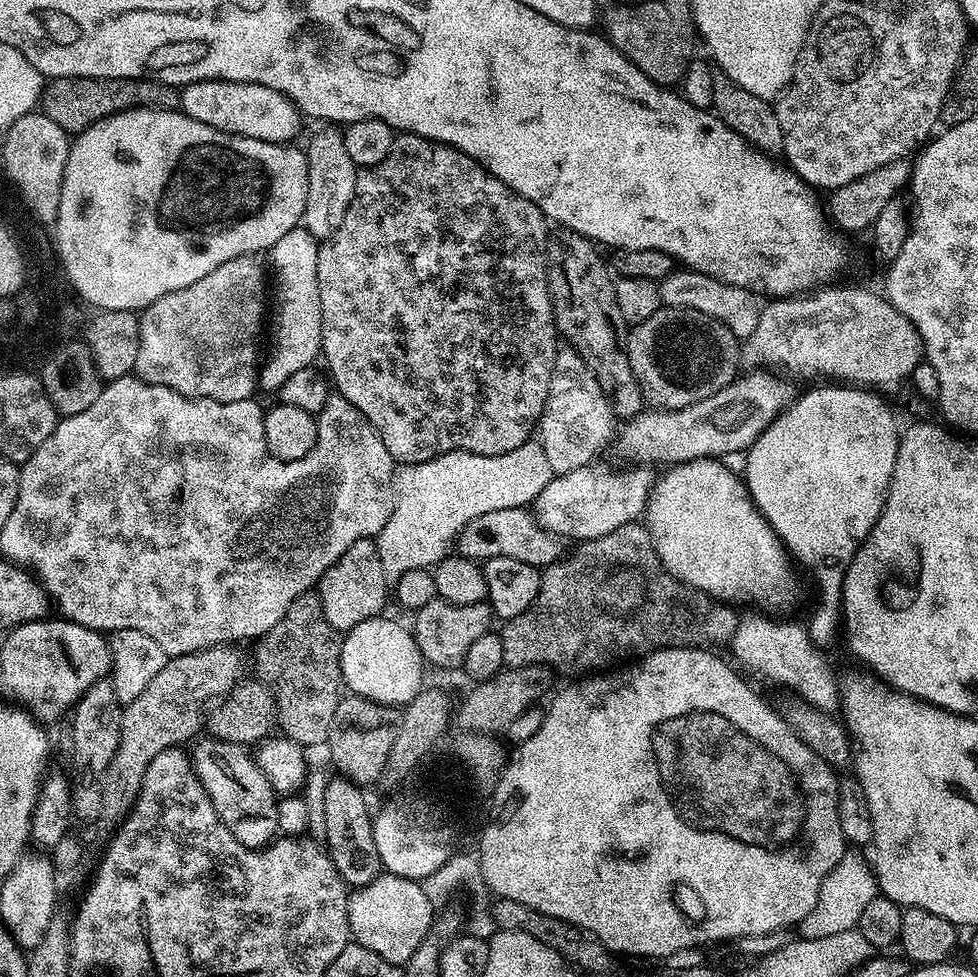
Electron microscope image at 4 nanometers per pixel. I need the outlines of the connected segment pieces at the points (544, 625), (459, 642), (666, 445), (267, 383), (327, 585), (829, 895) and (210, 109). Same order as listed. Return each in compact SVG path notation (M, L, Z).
M633 522L626 526L618 526L618 530L597 540L585 540L577 548L580 549L573 556L561 558L543 569L540 574L538 598L534 598L534 602L522 614L518 614L512 620L503 621L505 669L536 670L539 664L545 664L546 667L553 668L554 671L561 672L564 676L572 676L568 678L584 678L589 674L600 674L605 670L615 669L625 662L649 656L650 653L657 652L659 648L706 648L712 650L717 647L715 644L727 645L734 630L737 629L737 619L732 605L723 600L716 600L713 596L707 596L704 592L699 592L697 588L684 584L664 569L664 563L658 558L652 536L643 523Z
M434 599L426 602L426 606L415 609L416 616L410 623L410 631L420 655L429 665L436 668L452 668L463 661L466 650L470 650L471 644L482 638L493 627L494 613L491 604L471 604L470 606L454 606L442 599Z
M761 371L764 372L762 374L756 374L754 376L744 376L741 375L739 378L732 381L731 384L728 384L722 390L718 390L714 393L710 398L702 398L702 402L694 402L690 406L686 406L682 410L678 410L677 412L665 412L663 410L642 410L639 415L633 417L624 428L624 452L626 455L630 456L631 461L634 462L649 462L655 464L654 462L658 462L660 464L664 464L663 466L675 466L677 464L688 464L691 460L706 460L709 458L728 458L724 456L728 456L731 452L740 452L743 453L745 450L751 448L753 442L761 436L765 430L770 427L771 424L774 423L777 416L780 415L782 411L782 403L780 404L780 384L775 380L774 377L770 376L769 371Z
M296 226L296 228L289 227L281 234L281 236L275 237L274 243L271 245L270 252L272 251L272 268L270 264L270 276L276 279L276 321L272 324L272 332L276 335L276 349L272 352L272 360L263 361L262 367L258 372L258 384L261 389L265 388L266 391L275 393L283 384L290 378L290 374L295 374L297 370L309 367L313 363L312 360L321 355L320 343L322 342L322 306L320 305L320 299L318 298L318 254L320 253L318 247L318 241L310 235L308 231L302 226Z
M375 539L354 542L354 546L350 546L350 550L346 550L346 554L342 554L338 562L326 570L326 574L322 574L318 595L326 622L330 622L330 626L334 626L341 634L358 626L358 622L366 622L371 616L381 615L385 611L384 599L390 596L390 580L384 575Z
M852 850L845 851L844 857L834 866L834 870L830 870L830 874L822 882L814 910L810 910L810 914L806 914L806 918L800 921L799 935L805 940L822 939L855 929L862 918L862 910L870 906L870 902L877 894L878 880L869 861L867 864Z
M203 80L183 85L179 93L180 108L186 115L198 122L206 122L206 126L229 132L232 136L288 144L300 132L302 114L285 96L278 94L278 90L270 90L270 86L229 80Z

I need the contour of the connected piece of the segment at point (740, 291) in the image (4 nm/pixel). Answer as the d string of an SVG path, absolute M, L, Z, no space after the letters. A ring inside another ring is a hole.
M673 270L665 280L659 281L658 287L661 305L701 312L703 316L709 316L711 320L727 326L736 335L737 341L747 340L750 334L754 334L754 326L758 326L761 305L756 304L757 293L747 292L744 288L730 286L718 278L710 278L706 274L691 270Z

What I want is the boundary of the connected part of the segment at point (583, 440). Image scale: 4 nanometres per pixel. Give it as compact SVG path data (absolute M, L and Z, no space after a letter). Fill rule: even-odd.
M571 346L561 347L556 353L550 390L538 425L538 443L546 450L553 473L561 476L589 467L595 461L592 459L611 442L615 422L608 396L602 386L598 386L594 373Z

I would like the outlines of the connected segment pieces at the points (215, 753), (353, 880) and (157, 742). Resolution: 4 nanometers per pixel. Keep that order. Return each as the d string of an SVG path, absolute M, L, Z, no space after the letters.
M204 739L195 741L196 749L191 749L190 759L218 818L228 827L230 834L242 842L242 846L261 849L271 845L278 836L278 793L259 768L253 753L243 744Z
M343 778L335 779L324 788L324 836L322 835L322 840L328 849L329 858L334 862L334 866L344 883L353 889L365 888L382 874L378 846L374 846L374 838L372 837L374 816L371 811L368 813L368 804L364 801L363 794L360 793L363 791L357 785Z
M217 646L165 659L162 670L154 674L150 686L146 686L138 698L127 701L118 754L103 779L102 817L105 821L123 821L136 802L146 766L150 766L162 750L187 745L188 739L199 737L200 727L206 724L204 711L215 700L223 701L236 692L245 679L244 656L238 649L236 646Z

